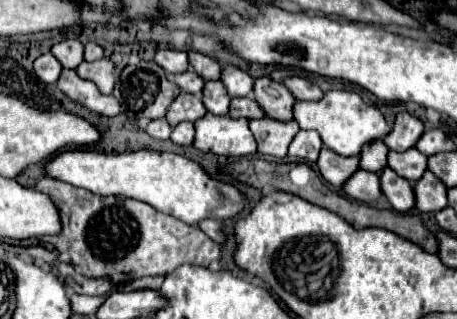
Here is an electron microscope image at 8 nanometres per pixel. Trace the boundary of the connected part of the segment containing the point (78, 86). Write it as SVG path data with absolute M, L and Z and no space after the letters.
M63 70L57 82L59 90L67 94L71 100L79 102L81 106L103 114L103 116L117 116L121 112L119 102L113 96L105 96L97 90L97 86L89 80L83 80L75 74L75 70Z

